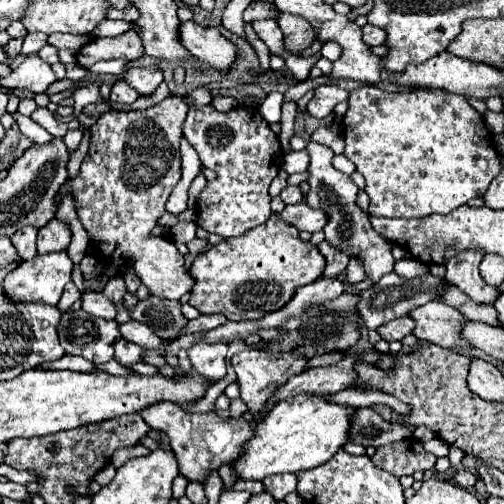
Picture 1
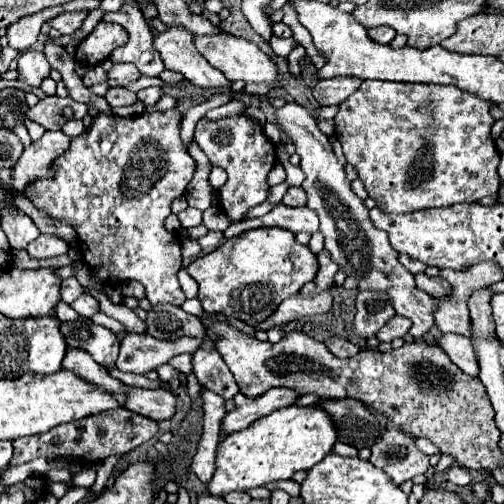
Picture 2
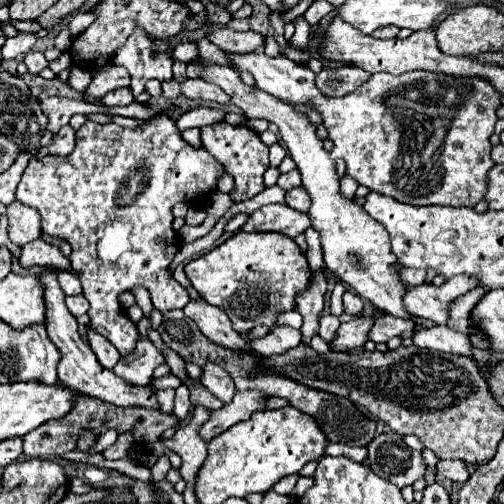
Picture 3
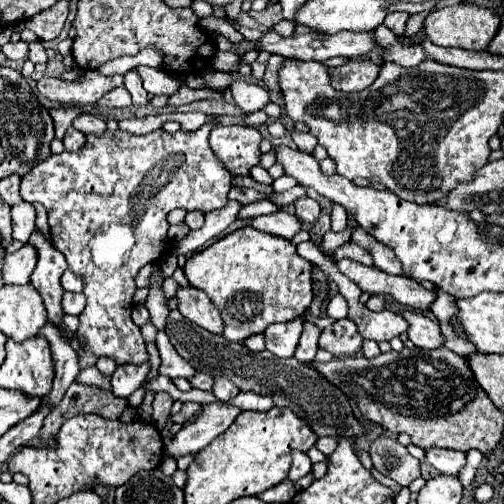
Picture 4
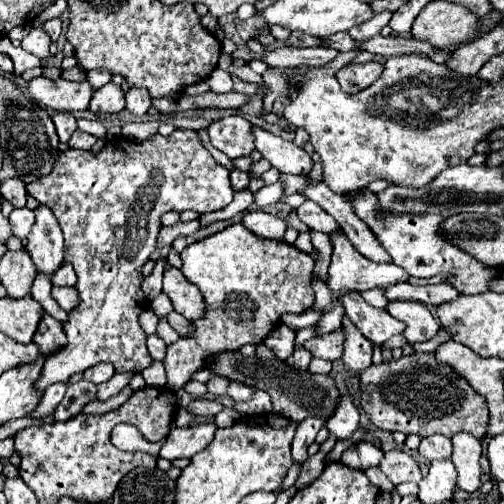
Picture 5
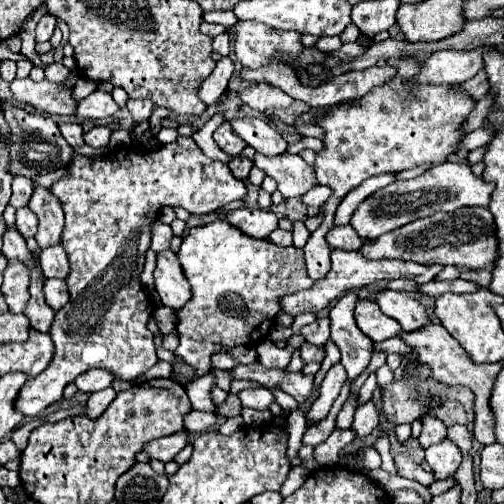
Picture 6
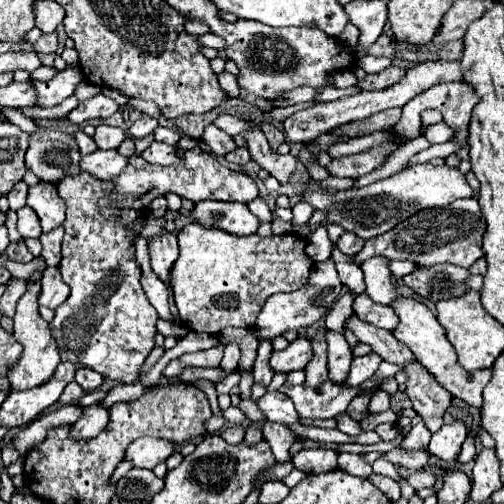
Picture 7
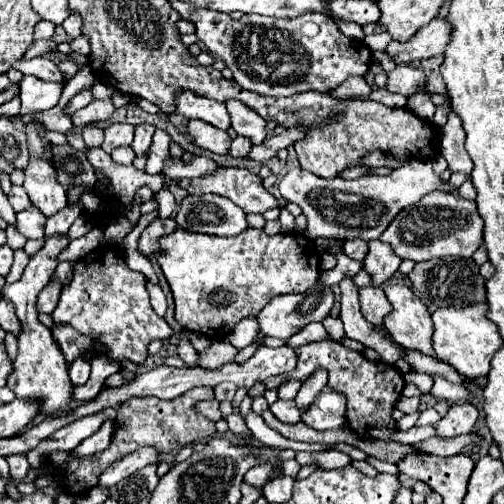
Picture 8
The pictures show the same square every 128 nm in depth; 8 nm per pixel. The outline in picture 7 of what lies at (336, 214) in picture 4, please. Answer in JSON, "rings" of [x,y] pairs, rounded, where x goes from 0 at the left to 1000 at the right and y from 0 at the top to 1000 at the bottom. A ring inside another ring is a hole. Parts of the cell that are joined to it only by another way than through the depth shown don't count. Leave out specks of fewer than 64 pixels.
{"rings":[[[659,516],[635,520],[619,532],[615,556],[603,571],[595,571],[587,579],[575,579],[575,583],[536,587],[536,595],[516,615],[516,627],[508,631],[508,651],[500,659],[512,675],[536,675],[536,671],[548,671],[548,667],[556,667],[571,655],[591,659],[599,651],[611,651],[611,647],[627,643],[639,627],[647,627],[647,619],[655,615],[663,595],[675,587],[675,579],[679,579],[679,560],[671,552],[663,520]],[[782,516],[782,520],[774,524],[774,540],[778,540],[786,552],[798,552],[798,548],[813,544],[821,532],[825,532],[825,524],[813,524],[813,520],[806,520],[806,516]]]}

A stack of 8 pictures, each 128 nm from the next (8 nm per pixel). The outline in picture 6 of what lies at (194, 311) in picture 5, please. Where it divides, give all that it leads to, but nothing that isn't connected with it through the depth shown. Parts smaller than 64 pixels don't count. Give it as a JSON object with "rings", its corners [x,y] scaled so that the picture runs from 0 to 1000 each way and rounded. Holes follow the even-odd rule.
{"rings":[[[337,492],[310,504],[306,556],[310,556],[310,579],[325,607],[353,615],[381,587],[377,563],[361,544],[361,528]]]}

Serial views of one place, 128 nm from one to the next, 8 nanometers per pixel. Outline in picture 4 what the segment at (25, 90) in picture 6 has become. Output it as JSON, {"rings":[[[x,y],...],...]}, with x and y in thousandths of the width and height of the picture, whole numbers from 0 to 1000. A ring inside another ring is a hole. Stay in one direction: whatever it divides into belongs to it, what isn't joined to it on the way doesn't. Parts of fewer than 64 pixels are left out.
{"rings":[[[175,139],[167,155],[147,159],[147,163],[83,151],[71,163],[71,175],[83,190],[91,190],[95,198],[119,210],[155,210],[155,206],[175,210],[198,198],[222,175],[242,171],[242,163],[246,163],[246,151],[202,151],[190,139]]]}

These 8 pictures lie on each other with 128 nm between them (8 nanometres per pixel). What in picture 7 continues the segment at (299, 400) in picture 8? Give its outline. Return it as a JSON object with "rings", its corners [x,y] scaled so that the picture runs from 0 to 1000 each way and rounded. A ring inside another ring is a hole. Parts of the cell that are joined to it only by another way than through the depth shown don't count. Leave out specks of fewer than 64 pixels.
{"rings":[[[635,659],[635,663],[623,667],[623,671],[615,671],[615,679],[619,679],[619,690],[623,690],[623,710],[611,718],[611,730],[603,730],[603,738],[607,738],[603,766],[611,766],[611,770],[631,770],[635,762],[643,762],[643,758],[651,754],[643,659]]]}

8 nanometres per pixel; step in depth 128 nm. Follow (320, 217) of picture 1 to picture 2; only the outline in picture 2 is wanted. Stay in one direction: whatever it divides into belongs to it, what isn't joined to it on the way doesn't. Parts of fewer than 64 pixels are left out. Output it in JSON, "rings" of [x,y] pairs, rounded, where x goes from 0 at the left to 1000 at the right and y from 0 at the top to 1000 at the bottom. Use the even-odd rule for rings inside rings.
{"rings":[[[552,405],[520,433],[492,433],[492,437],[456,444],[456,452],[444,456],[444,468],[460,472],[460,468],[472,468],[472,464],[480,464],[488,456],[504,456],[504,452],[563,452],[583,464],[591,464],[591,460],[623,464],[631,456],[631,429],[611,409],[575,413],[563,405]]]}

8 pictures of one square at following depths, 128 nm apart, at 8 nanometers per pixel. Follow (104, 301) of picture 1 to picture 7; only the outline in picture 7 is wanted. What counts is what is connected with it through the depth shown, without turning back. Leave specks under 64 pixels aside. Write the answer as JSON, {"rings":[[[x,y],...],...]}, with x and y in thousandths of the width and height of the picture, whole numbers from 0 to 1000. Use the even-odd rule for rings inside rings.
{"rings":[[[91,532],[83,540],[83,579],[75,587],[75,603],[99,615],[111,615],[139,583],[135,563],[123,556],[119,532]]]}

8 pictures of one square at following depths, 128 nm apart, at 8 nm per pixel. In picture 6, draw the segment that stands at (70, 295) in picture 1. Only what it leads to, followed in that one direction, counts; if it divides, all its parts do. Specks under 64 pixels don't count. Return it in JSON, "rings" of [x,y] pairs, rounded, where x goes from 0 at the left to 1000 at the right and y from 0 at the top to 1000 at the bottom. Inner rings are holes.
{"rings":[[[123,484],[95,488],[79,500],[79,528],[91,552],[131,552],[139,528]]]}

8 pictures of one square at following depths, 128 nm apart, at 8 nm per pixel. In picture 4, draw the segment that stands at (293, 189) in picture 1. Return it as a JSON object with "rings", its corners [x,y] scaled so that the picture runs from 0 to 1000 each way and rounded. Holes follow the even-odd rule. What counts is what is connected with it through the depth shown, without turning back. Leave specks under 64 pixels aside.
{"rings":[[[595,393],[583,401],[587,409],[587,429],[603,440],[603,444],[627,444],[635,433],[635,405],[619,393]]]}

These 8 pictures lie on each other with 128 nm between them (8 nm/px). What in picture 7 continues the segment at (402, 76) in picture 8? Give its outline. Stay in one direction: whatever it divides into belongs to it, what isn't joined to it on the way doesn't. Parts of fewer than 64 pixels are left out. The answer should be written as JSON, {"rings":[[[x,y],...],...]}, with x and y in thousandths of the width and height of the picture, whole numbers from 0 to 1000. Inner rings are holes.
{"rings":[[[778,127],[774,135],[766,135],[754,147],[730,147],[722,159],[714,159],[714,175],[718,179],[762,179],[774,175],[778,167],[786,167],[798,151],[802,151],[802,135]]]}

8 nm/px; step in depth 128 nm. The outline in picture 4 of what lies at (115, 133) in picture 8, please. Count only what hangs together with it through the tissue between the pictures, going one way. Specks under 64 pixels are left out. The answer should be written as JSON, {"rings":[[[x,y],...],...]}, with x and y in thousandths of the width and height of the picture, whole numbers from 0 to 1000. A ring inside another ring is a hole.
{"rings":[[[135,254],[131,270],[127,270],[127,290],[135,302],[151,302],[167,290],[167,278],[171,278],[171,270],[163,262],[155,262],[151,254]]]}

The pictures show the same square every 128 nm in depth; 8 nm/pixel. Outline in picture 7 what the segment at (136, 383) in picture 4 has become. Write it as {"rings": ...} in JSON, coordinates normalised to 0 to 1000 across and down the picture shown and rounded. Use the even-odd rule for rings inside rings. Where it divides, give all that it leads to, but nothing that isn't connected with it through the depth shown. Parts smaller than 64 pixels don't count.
{"rings":[[[183,802],[167,813],[163,829],[151,841],[143,841],[139,865],[151,869],[151,873],[187,869],[214,845],[214,829],[218,829],[218,821],[214,821],[210,810],[202,810],[194,802]]]}

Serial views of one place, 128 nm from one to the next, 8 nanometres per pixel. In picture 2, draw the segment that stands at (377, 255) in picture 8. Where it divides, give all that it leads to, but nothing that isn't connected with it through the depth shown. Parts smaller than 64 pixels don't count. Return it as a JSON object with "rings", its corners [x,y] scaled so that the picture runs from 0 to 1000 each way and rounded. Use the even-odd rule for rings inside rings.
{"rings":[[[877,663],[865,683],[881,690],[881,698],[893,706],[897,718],[905,718],[925,742],[948,746],[948,722],[944,722],[944,702],[937,690],[937,679],[925,667],[913,663]]]}

